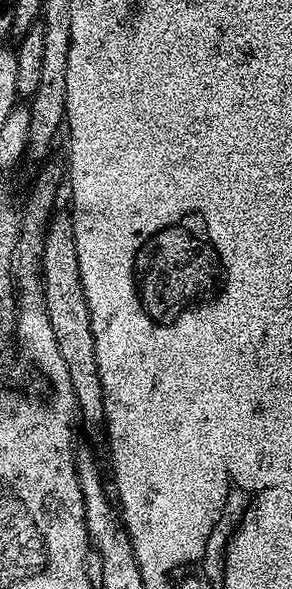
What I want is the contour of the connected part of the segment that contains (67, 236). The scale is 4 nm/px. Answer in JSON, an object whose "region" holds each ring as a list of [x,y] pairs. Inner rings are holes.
{"region":[[[53,211],[44,235],[44,249],[40,259],[40,275],[44,281],[44,301],[50,326],[54,326],[54,338],[62,358],[66,358],[66,370],[70,370],[70,382],[76,395],[78,416],[88,424],[105,423],[104,391],[102,378],[98,378],[98,362],[94,354],[94,334],[90,326],[90,312],[82,290],[82,278],[78,270],[78,250],[74,246],[74,226],[67,211]]]}

